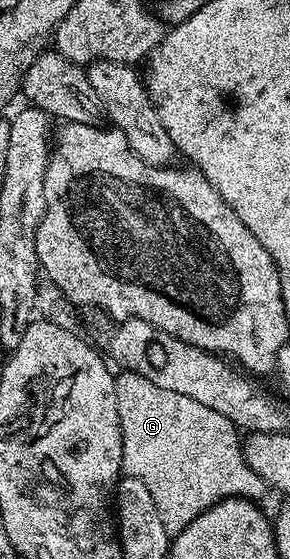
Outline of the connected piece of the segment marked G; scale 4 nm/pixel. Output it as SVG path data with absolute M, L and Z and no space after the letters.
M131 370L115 374L115 395L123 433L122 473L128 478L141 480L141 484L149 488L149 496L153 496L153 504L157 504L161 524L165 524L168 536L179 534L193 524L201 512L227 498L259 500L263 493L268 493L267 483L253 472L253 468L249 468L245 460L240 431L229 419L221 416L221 412L213 412L213 408L205 408L205 404L181 396L181 392L157 388L153 380L145 380L145 376L137 376Z

